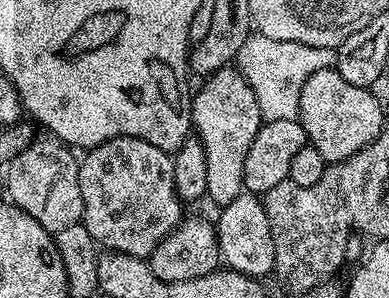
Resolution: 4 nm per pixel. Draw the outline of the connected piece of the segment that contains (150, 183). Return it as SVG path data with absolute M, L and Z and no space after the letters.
M134 137L107 139L107 143L99 143L95 148L88 150L88 152L80 158L77 170L79 171L79 192L83 195L83 211L85 212L83 224L87 227L87 231L91 231L91 235L96 239L98 246L100 246L102 250L113 250L120 255L124 255L126 258L139 257L147 259L153 254L155 247L159 247L161 240L168 236L177 225L181 224L183 220L183 212L181 213L183 202L181 197L177 194L177 188L175 187L174 164L174 158L170 156L170 154L165 153L159 147L155 147L143 139L135 139Z

